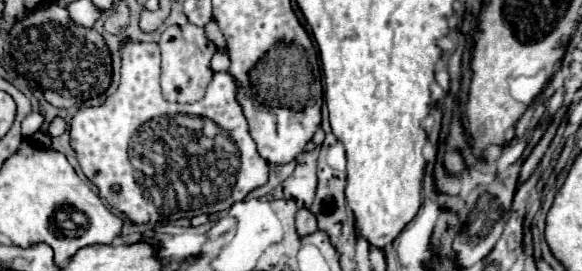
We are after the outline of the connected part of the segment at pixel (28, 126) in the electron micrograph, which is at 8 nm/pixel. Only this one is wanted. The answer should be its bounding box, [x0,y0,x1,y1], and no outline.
[22,111,46,139]

